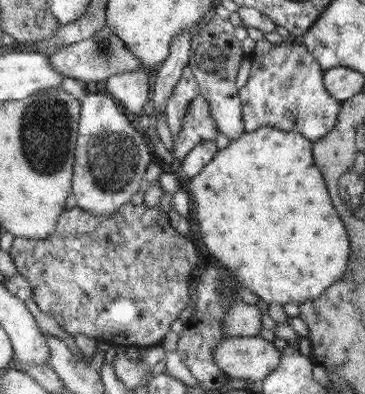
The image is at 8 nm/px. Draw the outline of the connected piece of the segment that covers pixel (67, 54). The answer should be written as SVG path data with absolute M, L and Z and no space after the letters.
M106 24L90 38L62 48L59 52L48 56L48 59L50 59L52 67L56 71L60 71L62 75L68 78L75 78L78 81L83 80L87 83L96 82L99 84L100 81L106 81L112 74L140 71L150 72L150 69L144 70L136 54L133 54L127 48L124 41L118 35L114 35L112 29Z

